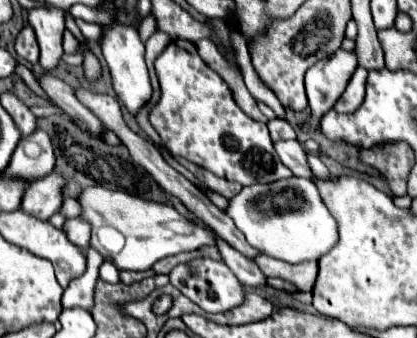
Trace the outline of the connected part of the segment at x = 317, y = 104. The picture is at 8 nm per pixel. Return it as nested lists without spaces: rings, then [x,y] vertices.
[[[339,48],[329,58],[319,60],[307,70],[307,100],[309,118],[301,124],[303,132],[315,132],[321,116],[333,108],[337,98],[343,94],[349,78],[357,68],[357,52]]]

